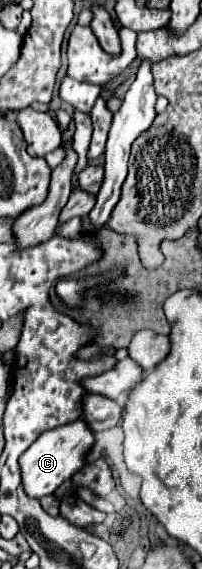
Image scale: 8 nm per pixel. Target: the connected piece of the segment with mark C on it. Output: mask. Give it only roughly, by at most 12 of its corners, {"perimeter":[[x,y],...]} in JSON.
{"perimeter":[[80,420],[44,432],[20,458],[26,496],[54,494],[84,466]]}

